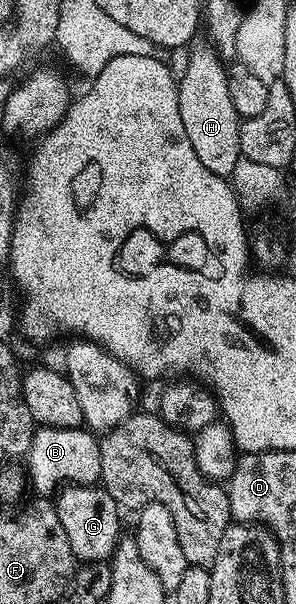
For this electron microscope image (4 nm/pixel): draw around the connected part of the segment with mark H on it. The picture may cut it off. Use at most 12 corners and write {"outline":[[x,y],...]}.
{"outline":[[189,49],[178,106],[191,147],[229,177],[242,155],[227,67]]}

